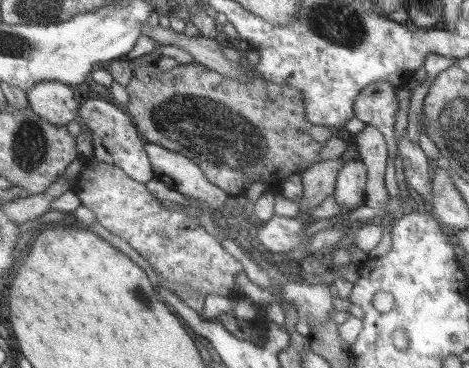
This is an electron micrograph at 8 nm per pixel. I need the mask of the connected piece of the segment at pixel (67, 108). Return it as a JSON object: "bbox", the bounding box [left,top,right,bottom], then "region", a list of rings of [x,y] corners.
{"bbox":[26,80,79,126],"region":[[[53,80],[35,84],[26,92],[26,98],[28,107],[50,124],[65,126],[77,118],[79,102],[73,96],[72,86],[67,84]]]}

